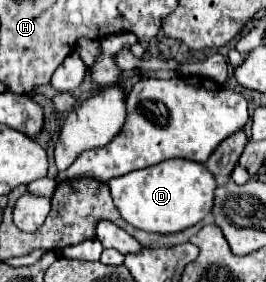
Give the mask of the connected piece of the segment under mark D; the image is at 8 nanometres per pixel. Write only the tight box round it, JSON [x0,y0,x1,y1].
[107,159,215,235]

